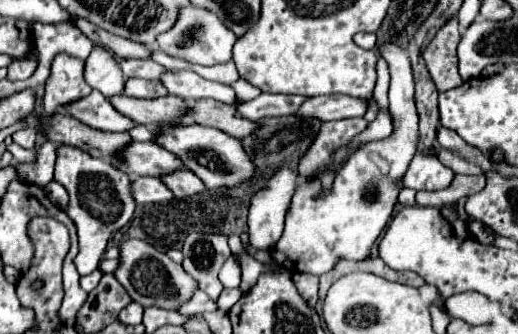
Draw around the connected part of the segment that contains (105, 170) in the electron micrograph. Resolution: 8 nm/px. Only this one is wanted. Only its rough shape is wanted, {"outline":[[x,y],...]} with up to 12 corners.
{"outline":[[61,145],[53,179],[69,193],[77,273],[97,269],[133,217],[131,177]]}

